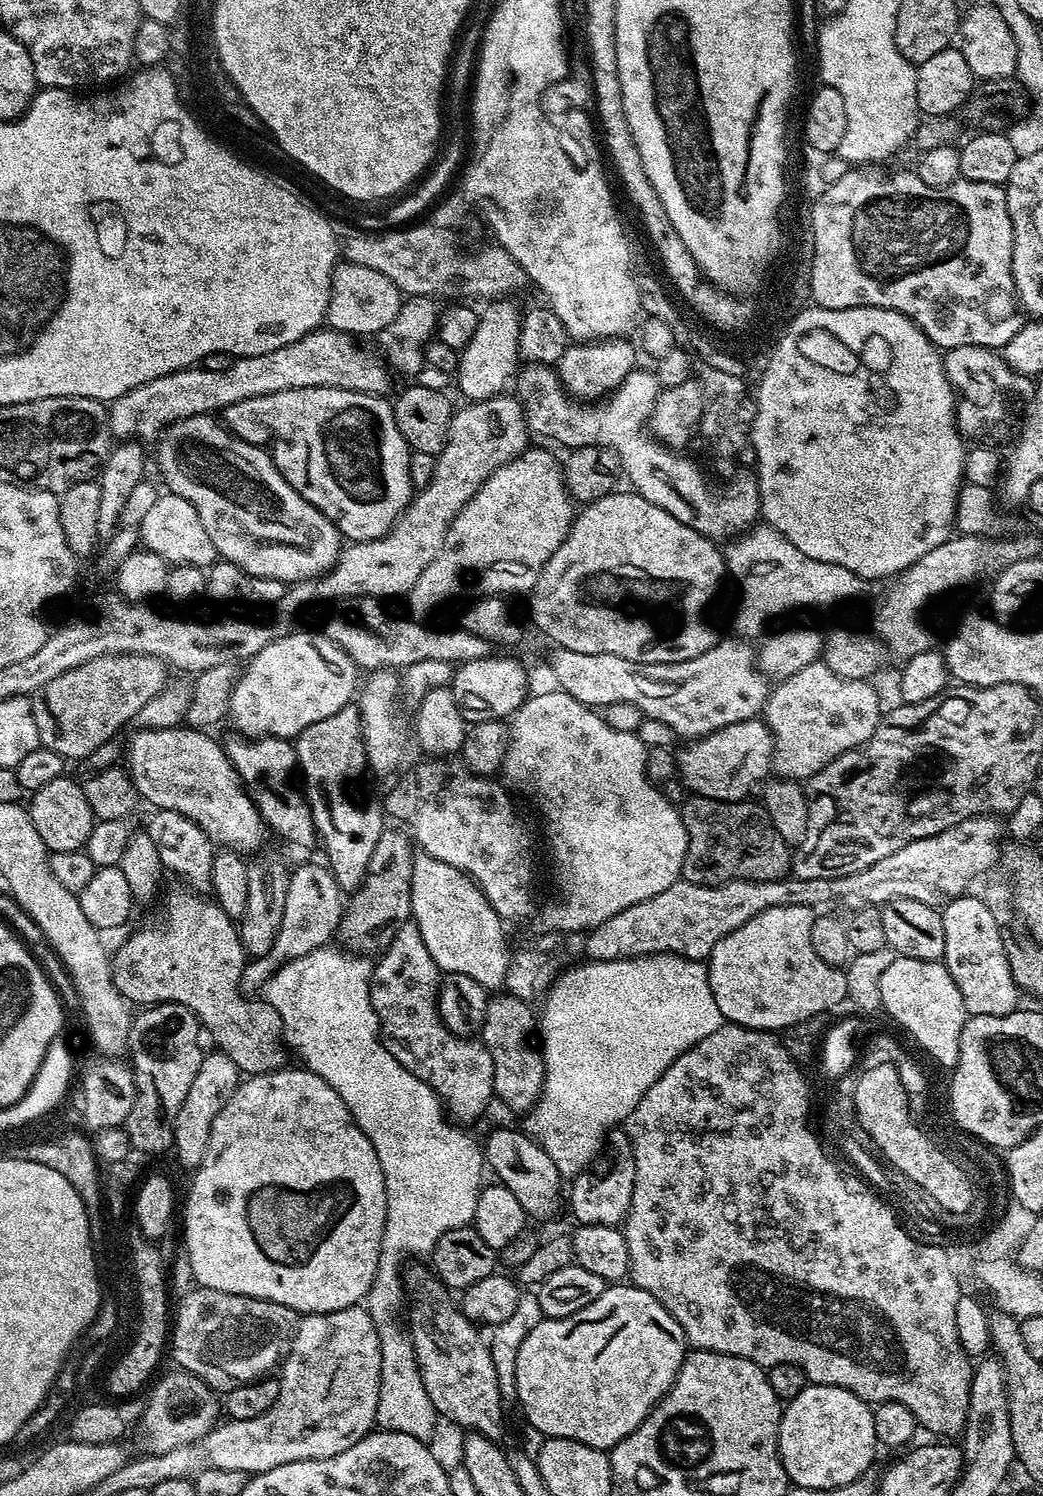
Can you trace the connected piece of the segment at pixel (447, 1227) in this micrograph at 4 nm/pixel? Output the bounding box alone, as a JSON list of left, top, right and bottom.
[262,946,485,1442]

